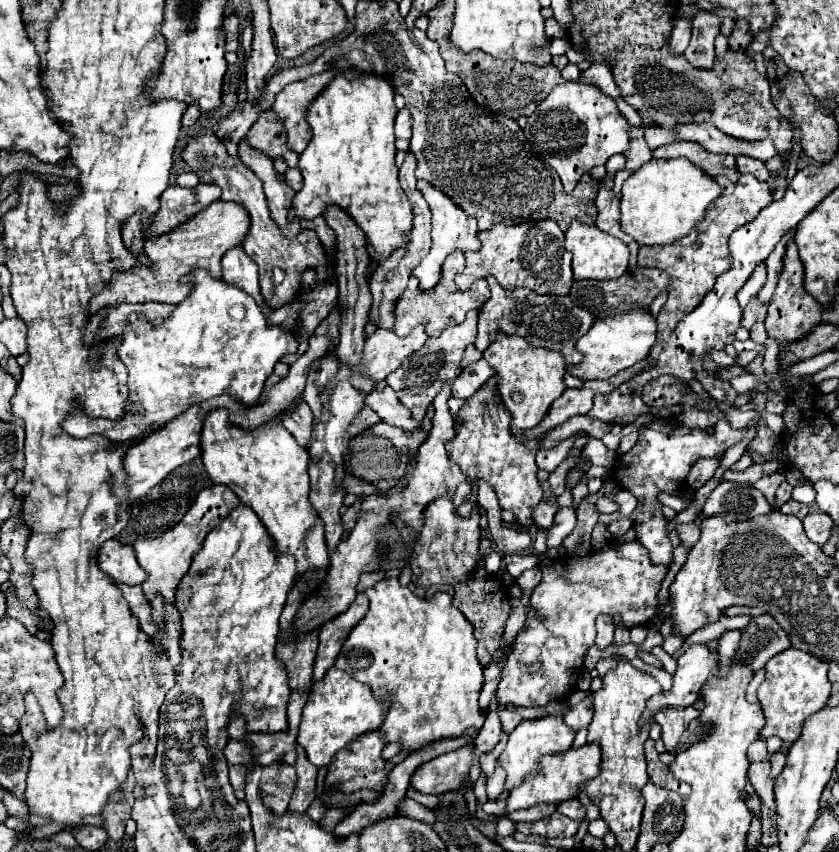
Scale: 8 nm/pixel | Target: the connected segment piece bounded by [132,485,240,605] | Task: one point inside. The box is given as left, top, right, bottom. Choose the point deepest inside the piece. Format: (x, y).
(166, 559)

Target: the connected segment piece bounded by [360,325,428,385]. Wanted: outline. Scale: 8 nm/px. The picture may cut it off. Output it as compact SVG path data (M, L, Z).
M424 325L414 327L406 337L398 337L396 333L378 327L364 341L360 359L362 375L378 385L392 371L396 371L410 353L418 351L426 343L426 339L428 335L424 331Z

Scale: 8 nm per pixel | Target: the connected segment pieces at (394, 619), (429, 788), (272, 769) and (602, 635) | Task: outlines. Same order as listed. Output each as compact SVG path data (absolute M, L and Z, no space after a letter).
M384 577L382 581L378 581L374 587L368 587L366 591L366 597L370 601L370 607L368 607L368 613L358 621L358 625L350 631L346 643L344 643L344 649L340 651L338 659L336 659L336 667L344 669L346 673L350 673L356 681L362 681L366 685L372 687L372 691L378 695L378 699L388 699L390 701L390 709L384 717L384 723L382 723L382 733L388 737L386 743L390 741L400 741L402 743L402 749L408 749L408 751L418 751L422 749L424 745L432 743L432 741L438 741L438 739L444 739L444 737L460 737L460 735L466 735L468 727L476 727L478 731L482 729L482 723L484 723L484 717L482 717L482 711L478 707L478 693L482 689L482 665L478 663L476 659L476 639L472 635L472 625L470 621L460 613L460 609L456 609L452 605L452 595L450 593L434 593L432 597L418 597L414 595L408 587L404 587L398 577Z
M464 745L456 751L444 753L420 765L412 775L412 785L420 793L428 793L428 795L440 795L444 791L460 789L470 773L474 753L476 753L474 745Z
M274 763L262 769L260 793L264 797L264 805L268 805L276 813L284 813L288 809L290 795L296 785L296 771L286 763Z
M610 615L596 617L596 645L600 649L606 649L614 641L614 629L614 619Z

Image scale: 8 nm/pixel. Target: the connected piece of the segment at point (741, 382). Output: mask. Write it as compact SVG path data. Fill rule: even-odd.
M746 373L746 375L738 377L738 379L732 379L730 383L732 383L732 387L734 387L738 393L746 393L746 391L752 391L752 389L758 385L758 379L752 377L750 373Z

